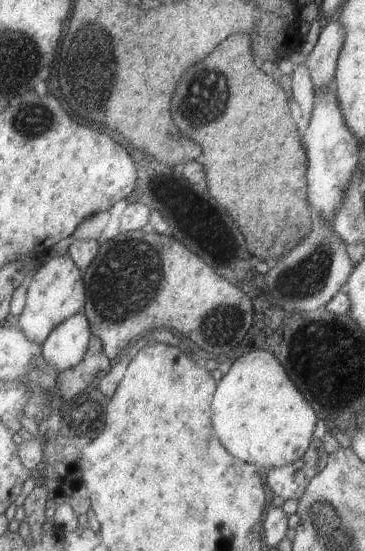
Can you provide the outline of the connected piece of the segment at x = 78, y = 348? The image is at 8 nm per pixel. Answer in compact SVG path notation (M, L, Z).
M77 312L63 320L42 345L43 361L56 366L56 374L74 368L87 354L91 335L87 317L83 312Z

